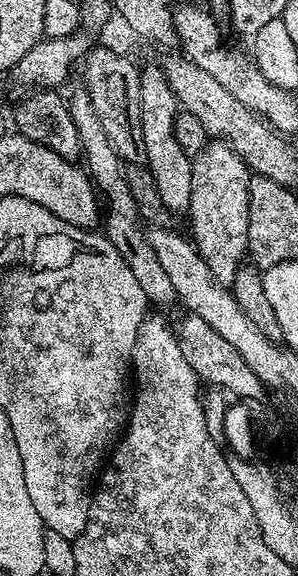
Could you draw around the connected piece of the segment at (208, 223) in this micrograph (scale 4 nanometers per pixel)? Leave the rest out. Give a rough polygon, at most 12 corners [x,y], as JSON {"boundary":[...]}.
{"boundary":[[209,141],[187,217],[225,284],[248,252],[248,165]]}

